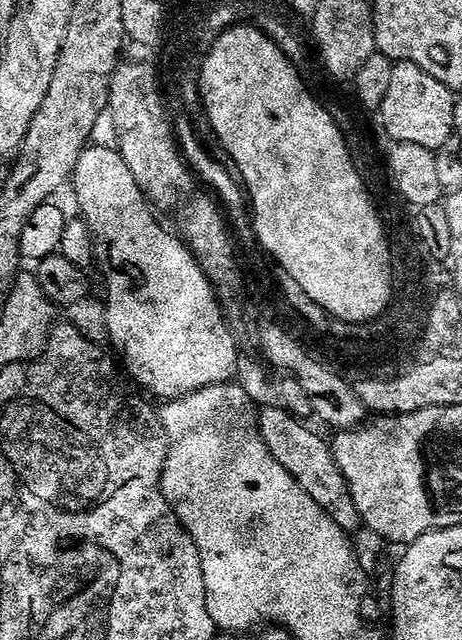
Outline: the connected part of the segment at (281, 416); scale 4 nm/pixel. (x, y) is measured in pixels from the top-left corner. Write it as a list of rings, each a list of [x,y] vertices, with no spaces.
[[[261,407],[258,427],[270,454],[274,454],[277,462],[306,490],[306,494],[310,494],[310,498],[314,498],[314,502],[334,518],[339,528],[349,534],[355,533],[355,528],[359,529],[362,521],[354,506],[354,498],[350,498],[346,478],[342,478],[342,470],[338,470],[334,462],[329,441],[307,423],[291,417],[285,408]]]

